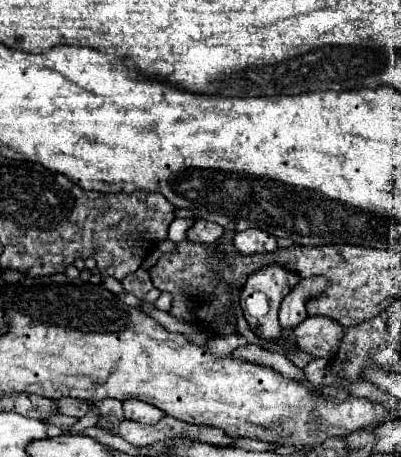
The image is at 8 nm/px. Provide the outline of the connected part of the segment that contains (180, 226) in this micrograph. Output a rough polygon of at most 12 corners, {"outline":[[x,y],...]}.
{"outline":[[175,219],[167,239],[173,243],[185,239],[185,231],[195,219]]}

